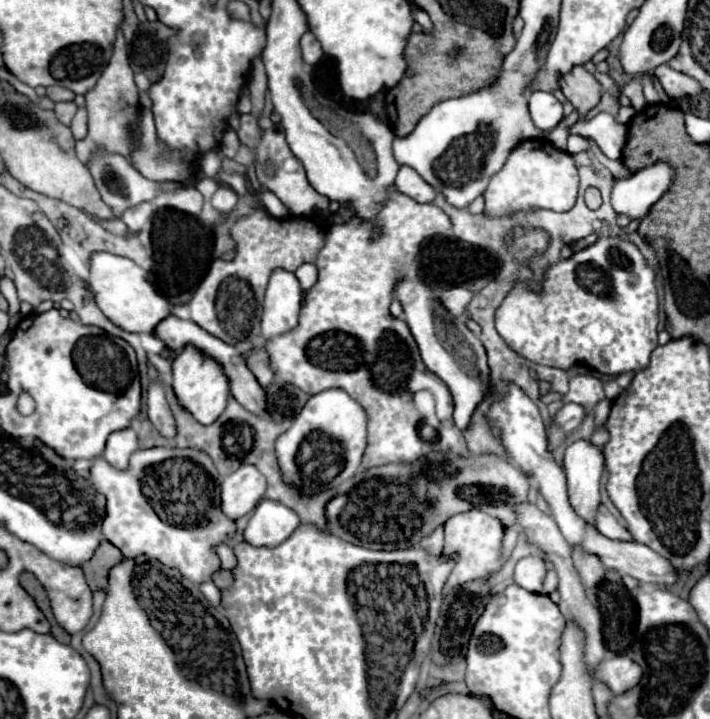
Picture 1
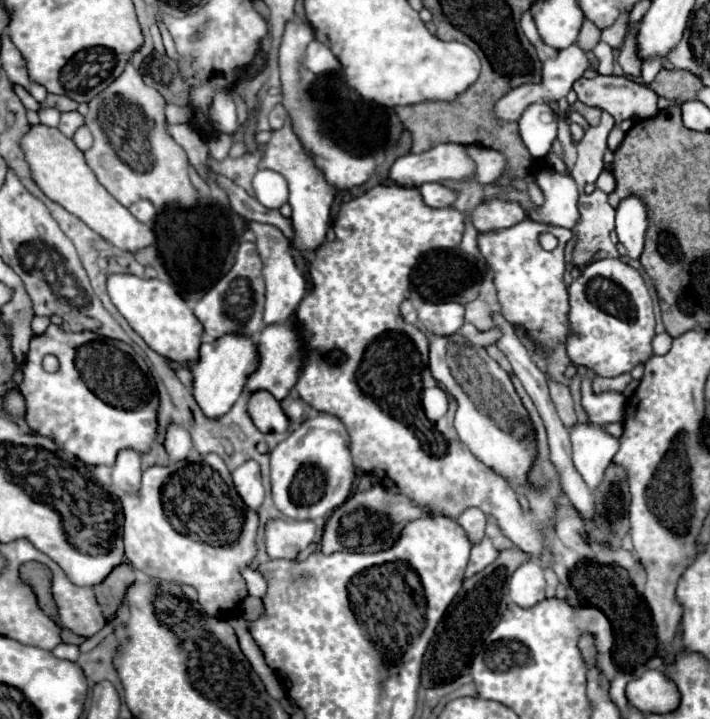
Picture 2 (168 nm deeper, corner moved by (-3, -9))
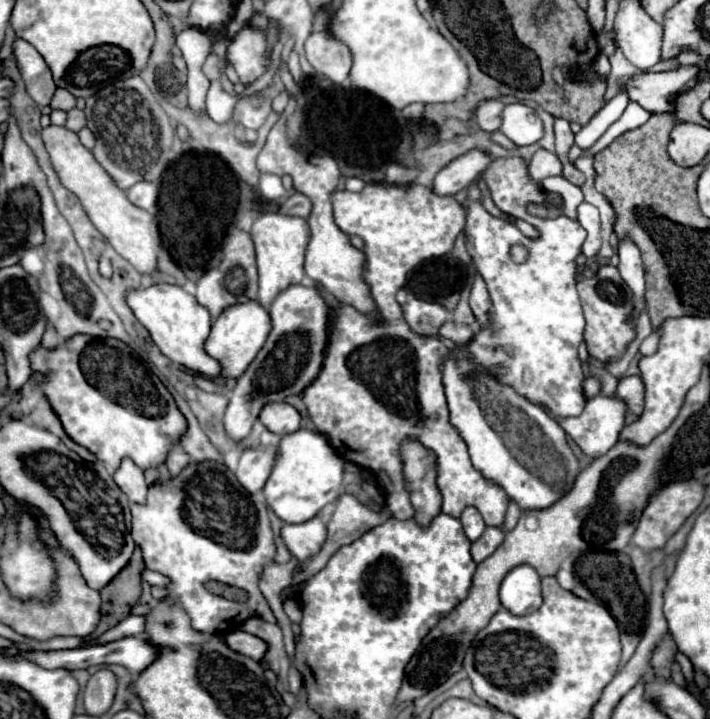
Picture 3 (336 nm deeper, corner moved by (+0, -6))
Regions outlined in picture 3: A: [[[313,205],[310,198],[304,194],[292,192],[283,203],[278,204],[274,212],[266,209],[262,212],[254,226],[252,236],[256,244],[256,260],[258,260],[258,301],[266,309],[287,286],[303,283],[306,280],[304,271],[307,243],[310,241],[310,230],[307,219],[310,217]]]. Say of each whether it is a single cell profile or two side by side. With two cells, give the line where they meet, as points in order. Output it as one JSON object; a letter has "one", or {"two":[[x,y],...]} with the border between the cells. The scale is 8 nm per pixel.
{"A":{"two":[[277,210],[291,215],[300,215],[306,219]]}}

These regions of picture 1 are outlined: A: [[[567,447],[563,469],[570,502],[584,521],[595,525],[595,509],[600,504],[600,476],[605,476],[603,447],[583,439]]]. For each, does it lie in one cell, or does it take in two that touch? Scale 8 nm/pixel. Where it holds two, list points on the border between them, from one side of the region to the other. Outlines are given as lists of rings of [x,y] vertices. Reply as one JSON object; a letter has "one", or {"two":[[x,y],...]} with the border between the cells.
{"A":"one"}

